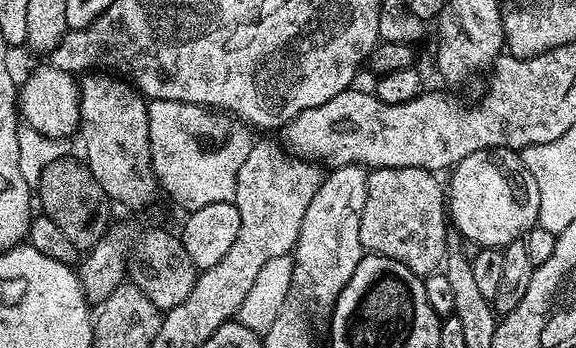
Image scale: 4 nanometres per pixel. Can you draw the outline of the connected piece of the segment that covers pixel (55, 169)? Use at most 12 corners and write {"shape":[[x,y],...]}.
{"shape":[[55,161],[40,211],[79,252],[108,228],[109,199],[82,161]]}

